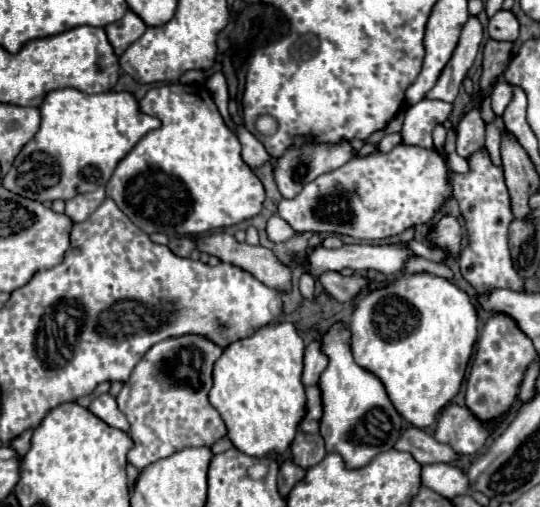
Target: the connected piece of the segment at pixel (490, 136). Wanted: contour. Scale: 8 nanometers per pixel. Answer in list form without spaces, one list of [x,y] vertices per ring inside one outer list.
[[[497,117],[495,122],[487,124],[485,127],[485,143],[486,148],[490,154],[491,161],[496,166],[501,166],[501,155],[500,155],[500,142],[501,132],[505,130],[503,120],[501,117]]]

